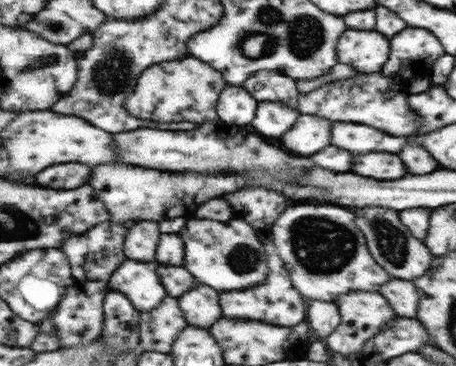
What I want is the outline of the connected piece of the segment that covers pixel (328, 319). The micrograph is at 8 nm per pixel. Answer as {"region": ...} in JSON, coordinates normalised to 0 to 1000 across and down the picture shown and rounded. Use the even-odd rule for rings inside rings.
{"region":[[[675,820],[673,880],[693,926],[711,929],[748,885],[748,852],[739,831],[704,820]]]}

